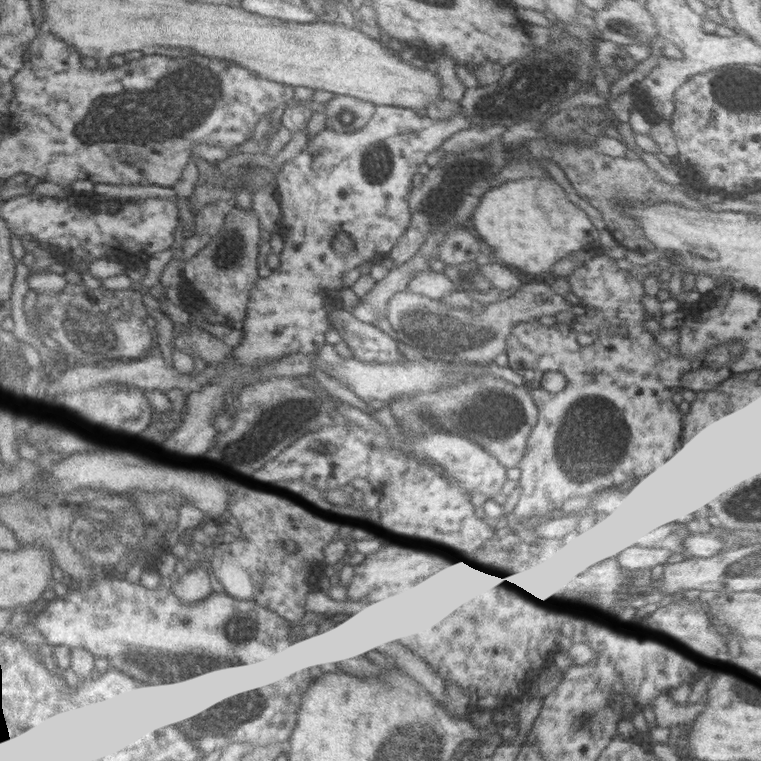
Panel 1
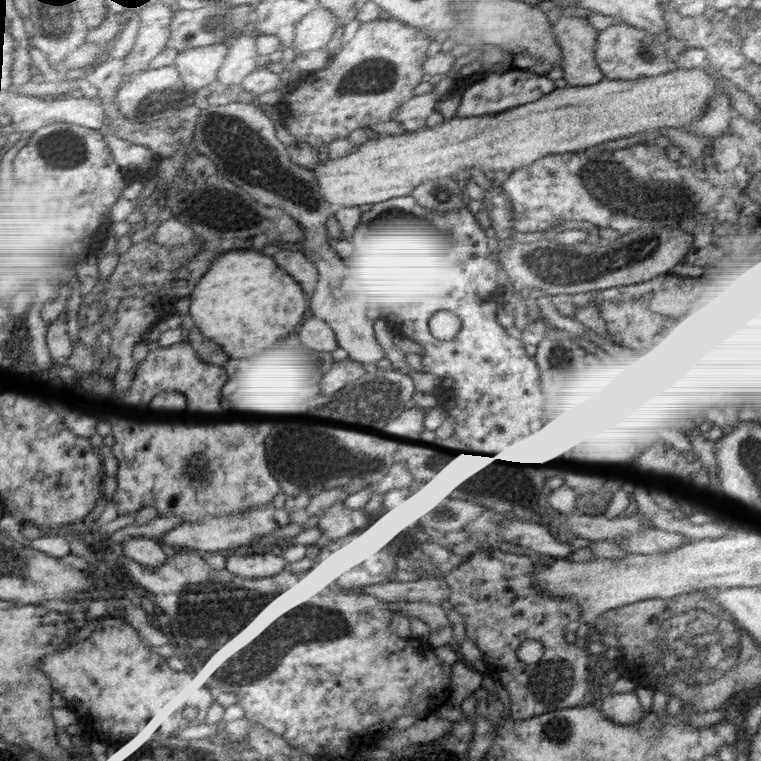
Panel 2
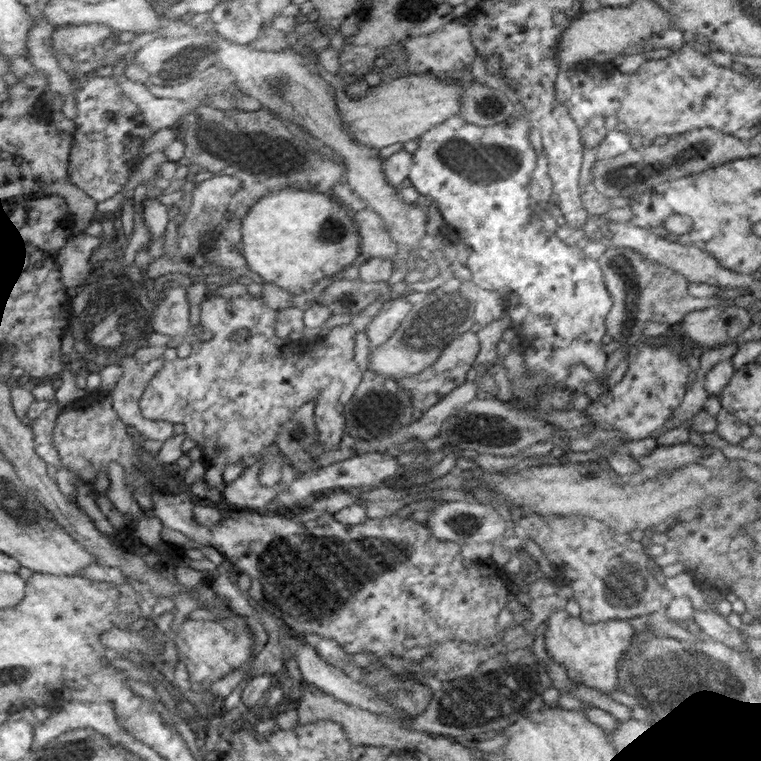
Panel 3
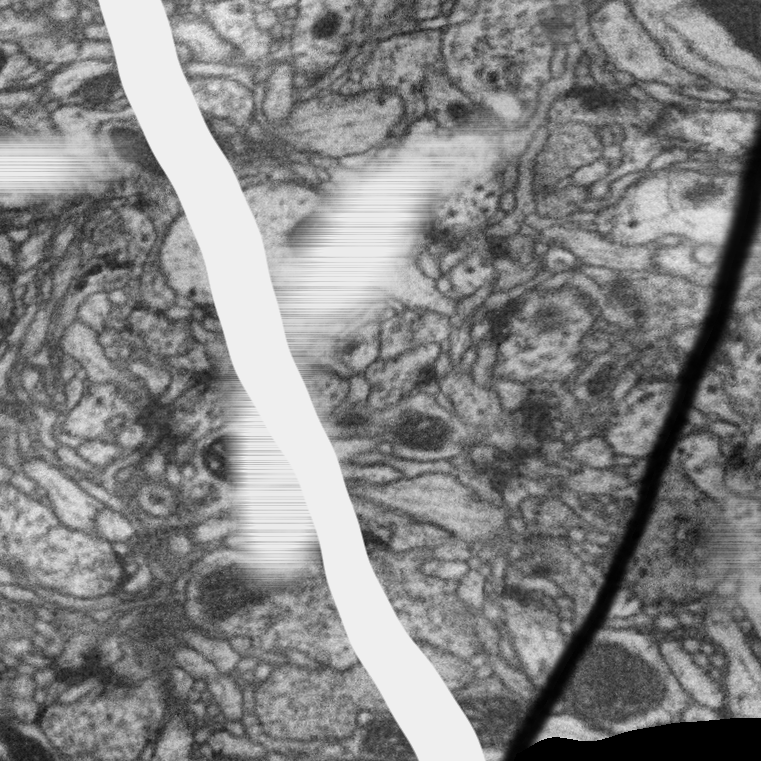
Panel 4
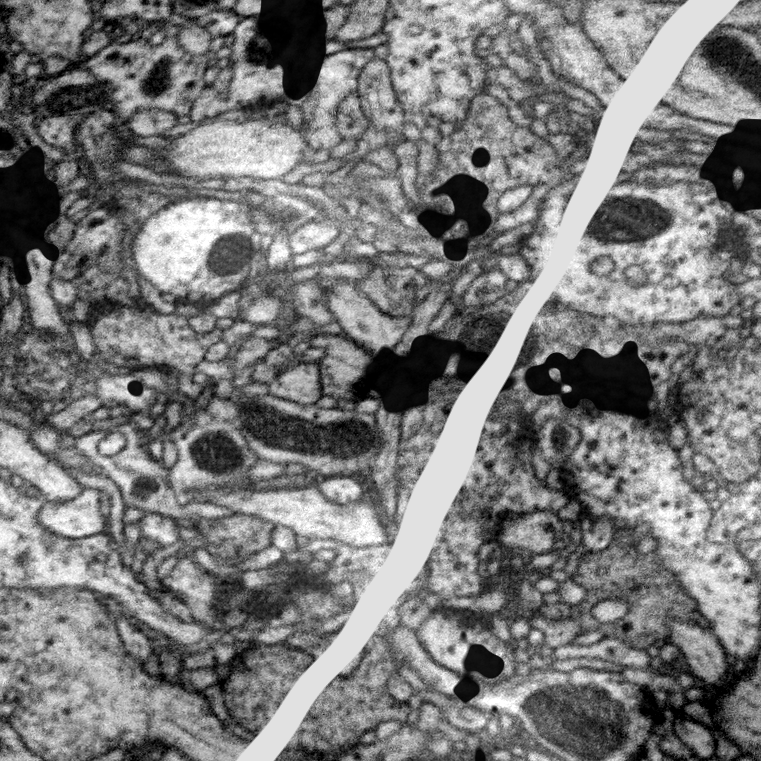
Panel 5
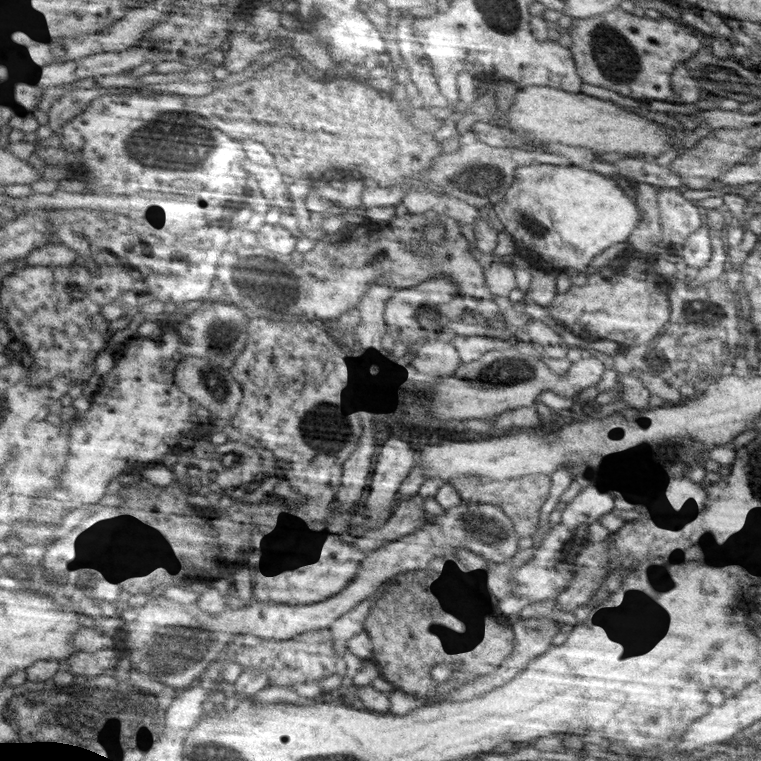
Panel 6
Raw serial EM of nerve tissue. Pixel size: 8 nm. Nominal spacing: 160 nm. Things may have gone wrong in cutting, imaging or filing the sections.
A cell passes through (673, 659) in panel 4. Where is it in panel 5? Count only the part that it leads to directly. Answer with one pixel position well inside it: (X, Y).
(692, 733)

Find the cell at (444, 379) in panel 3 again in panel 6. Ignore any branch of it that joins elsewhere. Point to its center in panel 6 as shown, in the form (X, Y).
(414, 314)

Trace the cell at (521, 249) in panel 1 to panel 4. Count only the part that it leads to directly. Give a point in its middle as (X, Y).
(271, 234)

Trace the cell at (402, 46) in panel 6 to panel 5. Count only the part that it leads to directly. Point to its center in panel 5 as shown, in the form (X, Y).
(351, 120)

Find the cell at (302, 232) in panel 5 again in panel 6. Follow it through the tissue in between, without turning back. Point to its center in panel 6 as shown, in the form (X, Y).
(419, 202)

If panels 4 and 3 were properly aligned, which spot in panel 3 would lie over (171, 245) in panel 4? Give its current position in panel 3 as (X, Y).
(237, 226)

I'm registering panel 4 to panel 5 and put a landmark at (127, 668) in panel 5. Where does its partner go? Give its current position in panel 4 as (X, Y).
(155, 673)

